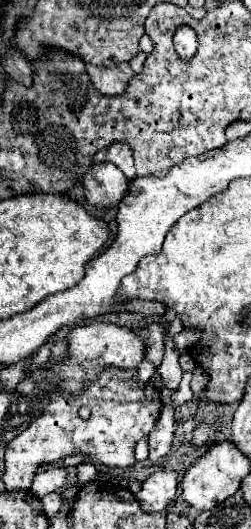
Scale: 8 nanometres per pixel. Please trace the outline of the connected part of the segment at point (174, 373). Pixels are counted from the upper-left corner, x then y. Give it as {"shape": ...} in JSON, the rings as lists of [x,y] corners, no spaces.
{"shape":[[[166,339],[166,353],[164,353],[164,361],[160,365],[160,373],[162,373],[162,383],[166,389],[176,391],[178,383],[182,379],[182,371],[178,365],[178,353],[174,349],[172,339]]]}

